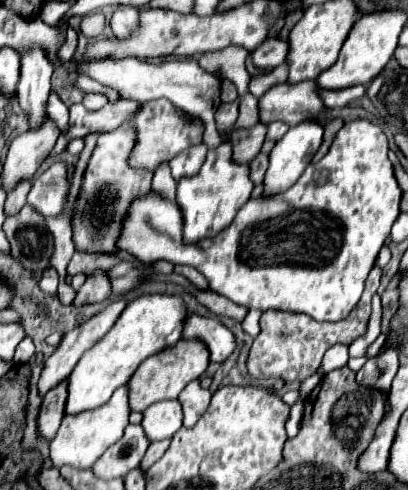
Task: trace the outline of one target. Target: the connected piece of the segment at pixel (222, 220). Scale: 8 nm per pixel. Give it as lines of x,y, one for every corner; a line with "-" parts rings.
220,146
208,154
196,176
178,182
176,202
184,218
184,244
198,244
204,238
214,238
234,222
238,210
248,202
254,188
248,178
248,164
234,164
230,158
232,146

